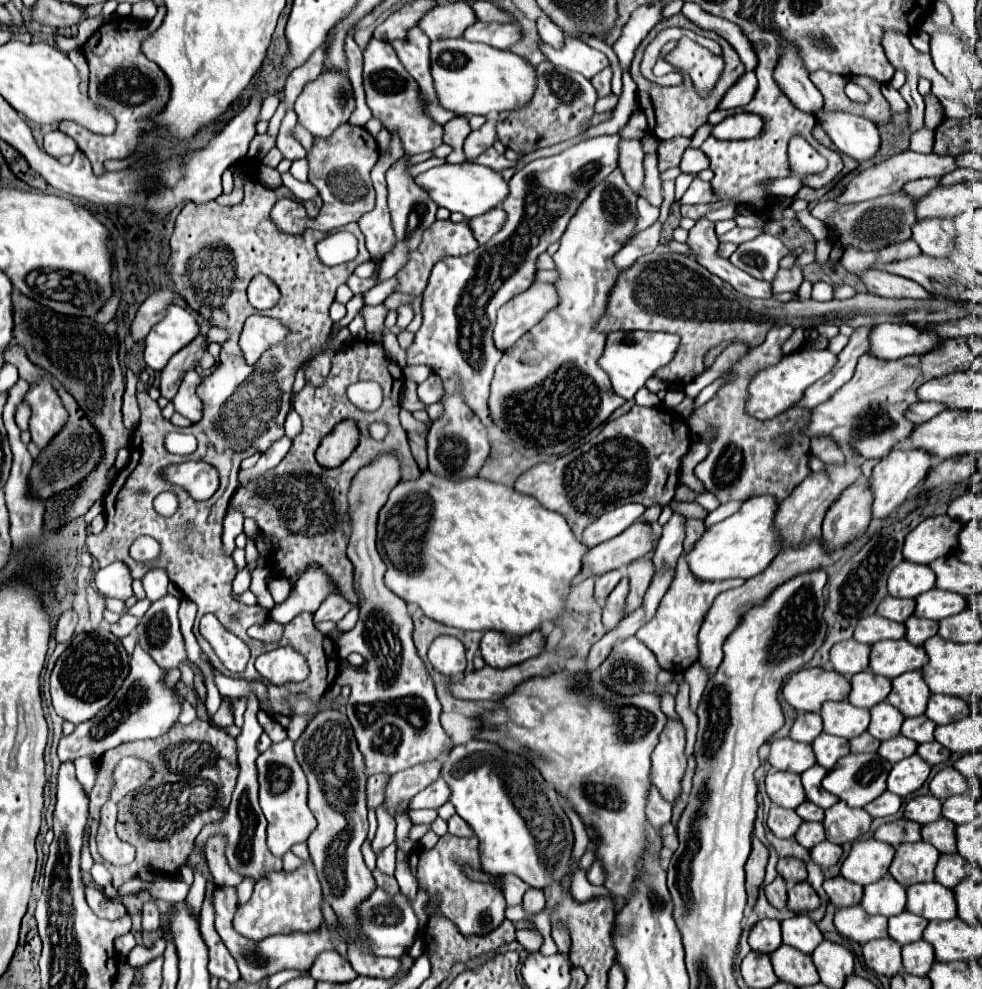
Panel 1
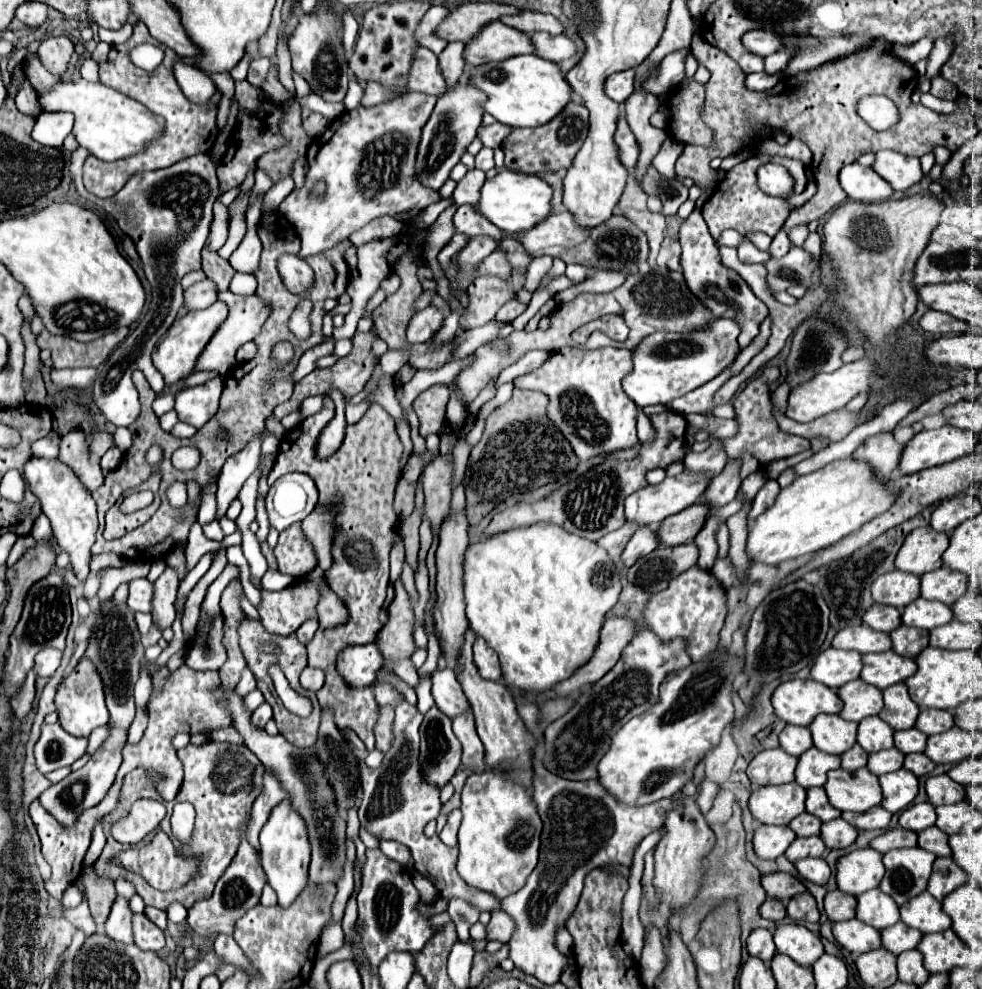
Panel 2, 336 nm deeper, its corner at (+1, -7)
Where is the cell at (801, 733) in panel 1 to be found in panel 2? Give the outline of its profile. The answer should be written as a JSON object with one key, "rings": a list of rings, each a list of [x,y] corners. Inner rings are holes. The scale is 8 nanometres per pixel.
{"rings":[[[791,724],[783,728],[783,732],[779,734],[779,742],[781,742],[781,748],[791,756],[801,756],[805,750],[813,746],[809,728],[791,726]]]}

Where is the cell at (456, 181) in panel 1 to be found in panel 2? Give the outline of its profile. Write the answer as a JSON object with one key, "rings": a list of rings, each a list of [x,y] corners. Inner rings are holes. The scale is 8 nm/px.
{"rings":[[[501,170],[493,180],[487,180],[481,188],[481,200],[475,204],[477,210],[497,224],[503,232],[523,232],[531,230],[551,214],[551,186],[535,174]]]}

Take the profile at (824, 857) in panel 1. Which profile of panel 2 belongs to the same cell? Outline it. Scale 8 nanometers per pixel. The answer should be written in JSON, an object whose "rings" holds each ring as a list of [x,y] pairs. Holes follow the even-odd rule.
{"rings":[[[803,858],[803,860],[795,862],[795,868],[799,870],[801,878],[821,884],[821,886],[825,886],[831,876],[831,870],[823,858]]]}

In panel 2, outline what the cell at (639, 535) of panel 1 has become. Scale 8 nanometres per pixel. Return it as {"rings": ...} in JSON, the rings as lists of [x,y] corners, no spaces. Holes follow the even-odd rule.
{"rings":[[[697,502],[679,514],[665,518],[657,530],[661,544],[665,546],[679,546],[693,542],[699,530],[705,526],[709,514],[709,506],[705,502]]]}

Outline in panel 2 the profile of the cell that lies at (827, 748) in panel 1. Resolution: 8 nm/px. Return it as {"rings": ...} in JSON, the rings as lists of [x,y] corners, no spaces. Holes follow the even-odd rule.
{"rings":[[[809,748],[799,756],[799,764],[795,770],[795,782],[803,788],[823,786],[827,772],[839,768],[839,756],[825,754],[817,748]]]}

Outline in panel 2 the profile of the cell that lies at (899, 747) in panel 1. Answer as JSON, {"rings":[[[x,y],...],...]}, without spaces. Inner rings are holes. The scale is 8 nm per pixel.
{"rings":[[[889,748],[889,750],[881,750],[881,752],[875,752],[869,756],[869,762],[867,762],[867,768],[875,774],[875,776],[881,776],[881,774],[887,774],[887,772],[895,772],[903,766],[903,754],[897,750],[897,748]]]}

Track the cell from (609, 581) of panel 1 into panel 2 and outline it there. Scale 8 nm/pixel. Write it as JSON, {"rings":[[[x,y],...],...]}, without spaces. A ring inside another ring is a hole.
{"rings":[[[639,526],[639,530],[631,536],[625,552],[621,554],[621,562],[625,564],[625,570],[633,566],[633,562],[649,552],[653,552],[659,546],[659,538],[655,528],[651,526]]]}

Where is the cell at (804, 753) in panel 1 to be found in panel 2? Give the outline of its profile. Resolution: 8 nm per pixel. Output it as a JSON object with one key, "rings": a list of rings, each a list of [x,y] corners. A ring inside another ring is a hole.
{"rings":[[[781,748],[763,750],[751,760],[747,768],[747,776],[753,786],[787,784],[793,780],[795,766],[797,766],[797,758],[789,756]]]}

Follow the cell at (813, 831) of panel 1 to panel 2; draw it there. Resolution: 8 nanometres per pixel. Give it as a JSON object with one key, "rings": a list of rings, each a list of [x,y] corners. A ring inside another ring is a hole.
{"rings":[[[809,836],[809,838],[795,838],[795,842],[787,848],[785,856],[789,862],[797,862],[801,858],[809,856],[823,856],[825,844],[819,836]]]}

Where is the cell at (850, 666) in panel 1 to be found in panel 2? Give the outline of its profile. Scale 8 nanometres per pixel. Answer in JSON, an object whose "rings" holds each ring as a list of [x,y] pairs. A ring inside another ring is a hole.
{"rings":[[[827,648],[817,656],[817,660],[811,668],[811,678],[815,682],[821,682],[835,690],[835,688],[859,678],[861,668],[863,668],[863,662],[861,662],[859,652]]]}

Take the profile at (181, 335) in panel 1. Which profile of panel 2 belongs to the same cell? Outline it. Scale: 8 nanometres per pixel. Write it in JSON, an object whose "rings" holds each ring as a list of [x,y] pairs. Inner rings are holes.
{"rings":[[[217,300],[213,306],[205,308],[205,310],[197,310],[197,312],[189,312],[185,314],[181,320],[175,320],[171,324],[171,328],[167,330],[167,336],[159,342],[159,346],[153,352],[153,366],[161,372],[161,376],[165,378],[165,384],[177,384],[183,378],[187,378],[189,374],[193,374],[197,358],[201,356],[201,352],[205,350],[207,342],[213,338],[215,330],[223,324],[223,320],[227,318],[227,306]]]}

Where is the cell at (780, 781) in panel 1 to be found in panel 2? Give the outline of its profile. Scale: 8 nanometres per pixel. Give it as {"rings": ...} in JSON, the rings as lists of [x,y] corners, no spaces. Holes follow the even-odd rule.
{"rings":[[[797,782],[789,784],[779,784],[779,786],[761,786],[755,788],[751,798],[749,798],[749,810],[753,818],[761,824],[777,824],[777,826],[787,826],[795,816],[805,812],[805,790]]]}

